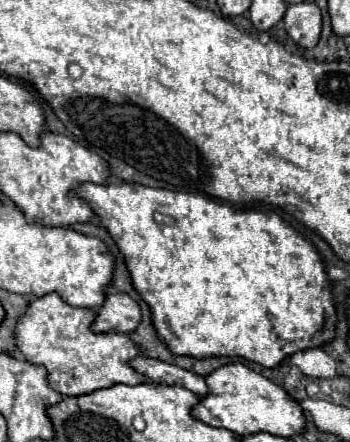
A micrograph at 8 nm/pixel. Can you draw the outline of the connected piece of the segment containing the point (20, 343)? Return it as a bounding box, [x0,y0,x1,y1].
[17,293,147,397]

